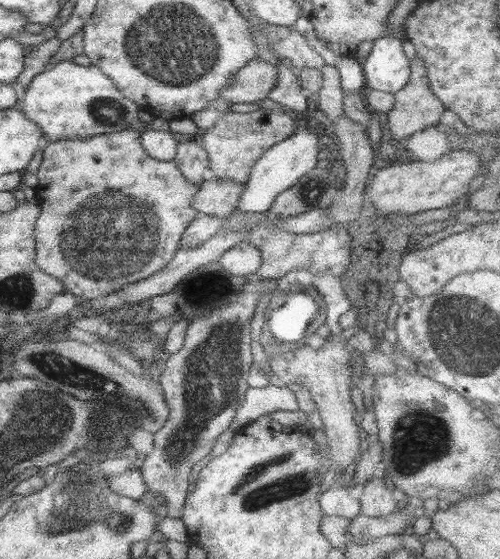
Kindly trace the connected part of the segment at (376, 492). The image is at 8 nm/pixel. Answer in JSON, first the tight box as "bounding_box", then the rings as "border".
{"bounding_box":[358,476,398,518],"border":[[[384,476],[371,477],[368,480],[363,495],[358,500],[363,515],[381,518],[395,514],[398,507],[392,494],[392,487],[385,482]]]}

